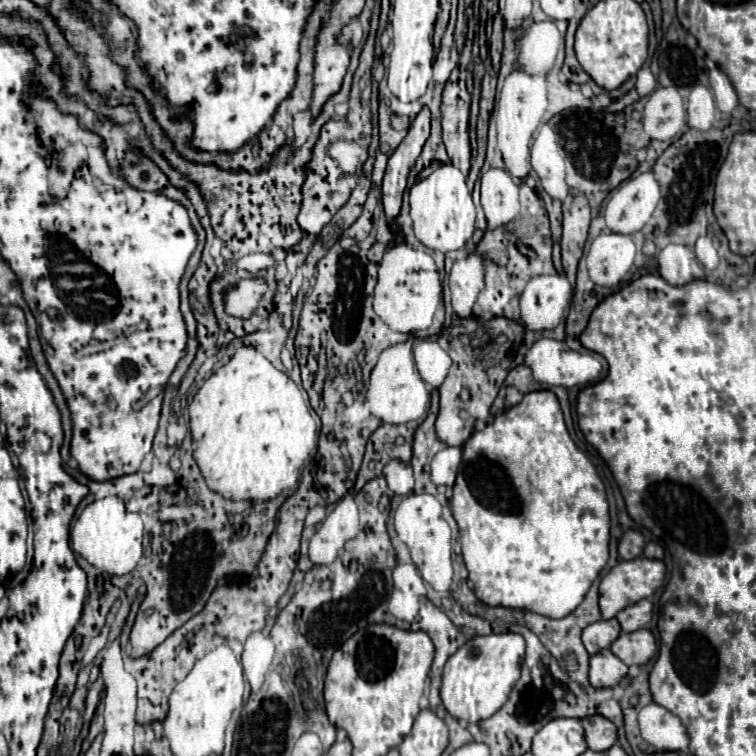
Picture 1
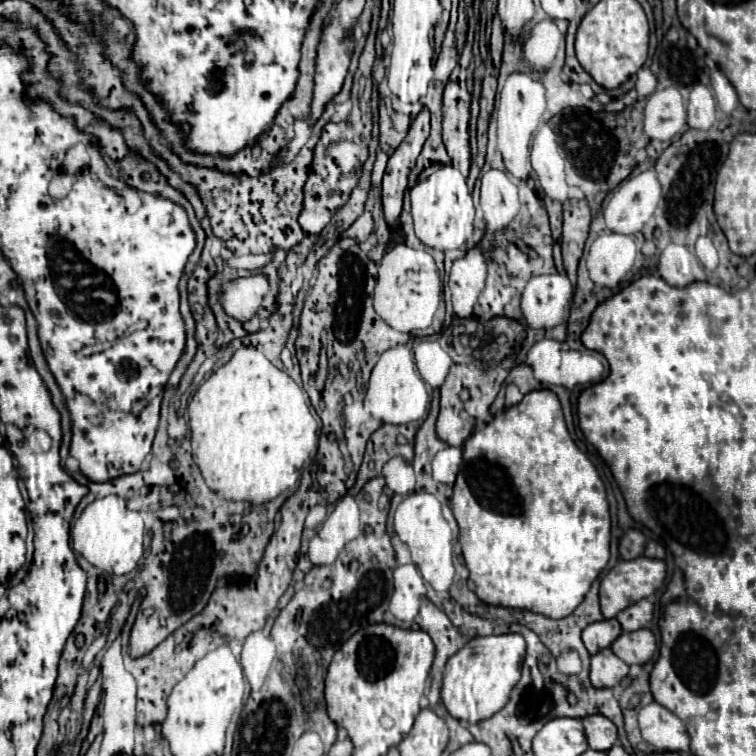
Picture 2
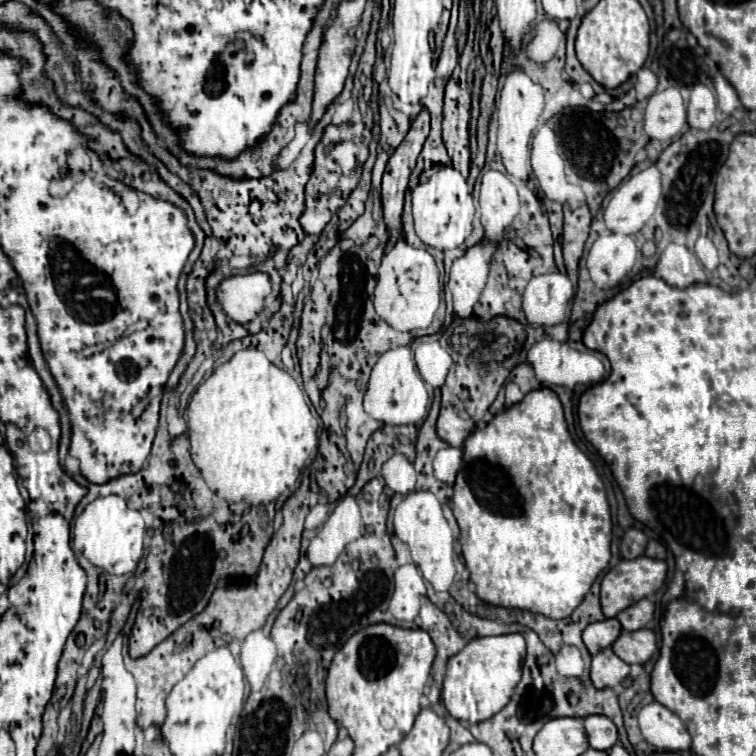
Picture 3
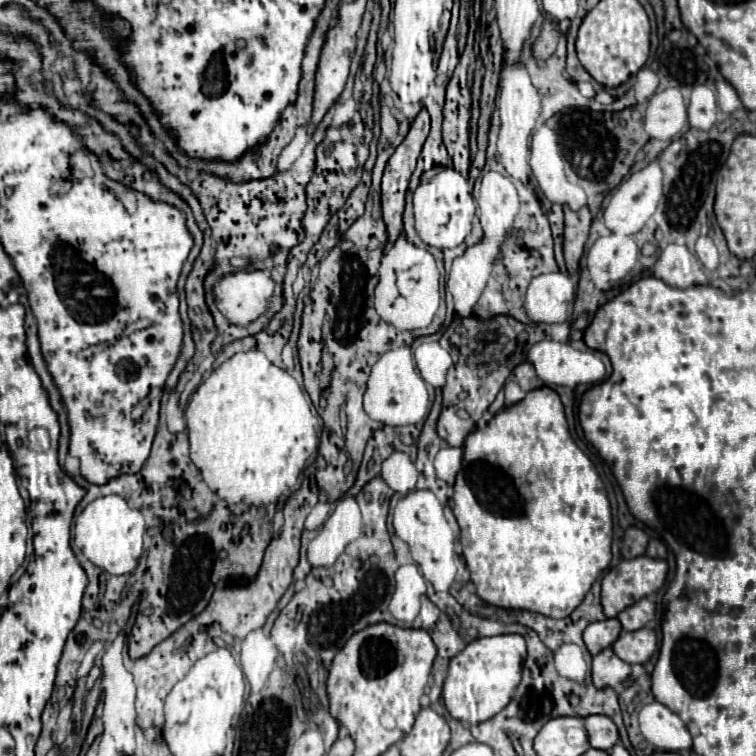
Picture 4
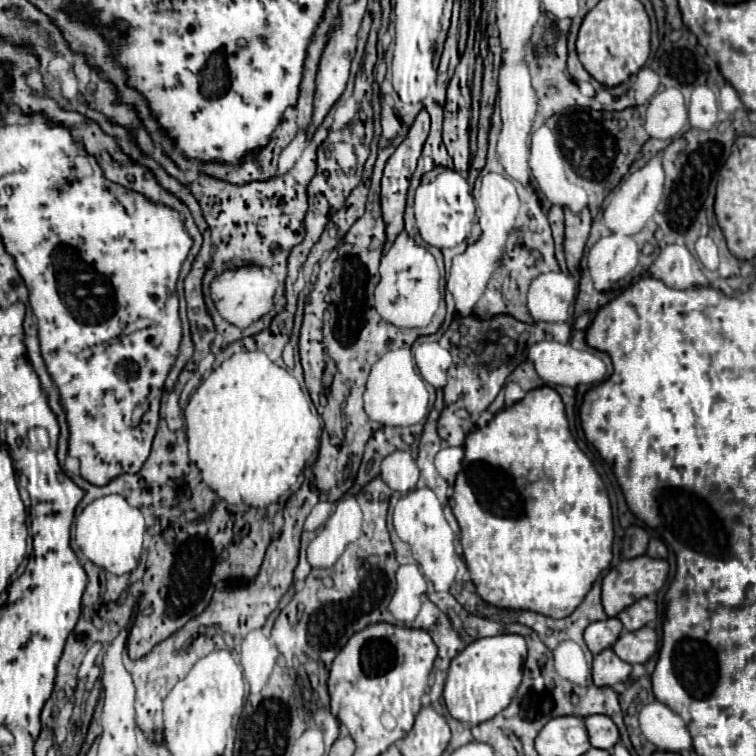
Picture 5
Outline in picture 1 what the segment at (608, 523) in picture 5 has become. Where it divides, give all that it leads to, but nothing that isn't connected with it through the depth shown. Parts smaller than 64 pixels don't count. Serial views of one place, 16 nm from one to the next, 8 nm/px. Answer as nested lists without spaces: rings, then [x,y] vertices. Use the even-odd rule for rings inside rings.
[[[538,390],[538,392],[526,394],[520,404],[516,404],[508,412],[496,416],[494,422],[490,422],[484,430],[474,432],[466,440],[466,444],[462,448],[462,464],[460,464],[460,472],[456,476],[454,496],[450,500],[450,508],[452,508],[452,514],[458,522],[458,526],[460,526],[460,538],[458,540],[462,544],[464,564],[470,572],[468,578],[474,582],[476,596],[488,606],[520,608],[520,610],[530,610],[530,612],[536,612],[536,614],[542,614],[548,618],[564,618],[580,604],[580,600],[584,600],[588,588],[598,578],[600,570],[606,566],[608,556],[610,556],[608,554],[610,514],[608,514],[608,500],[606,500],[604,484],[602,484],[594,464],[578,450],[578,446],[570,438],[566,424],[564,424],[562,410],[560,410],[560,402],[558,402],[556,394],[550,390]]]

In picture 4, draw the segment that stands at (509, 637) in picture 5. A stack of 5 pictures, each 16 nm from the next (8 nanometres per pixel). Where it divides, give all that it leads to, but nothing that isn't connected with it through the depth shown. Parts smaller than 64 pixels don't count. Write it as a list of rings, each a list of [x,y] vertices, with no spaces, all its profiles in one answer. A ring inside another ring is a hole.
[[[502,634],[490,638],[476,638],[460,654],[450,660],[444,682],[444,704],[452,718],[468,724],[480,724],[504,710],[516,686],[522,680],[522,664],[526,658],[526,642],[520,634]]]

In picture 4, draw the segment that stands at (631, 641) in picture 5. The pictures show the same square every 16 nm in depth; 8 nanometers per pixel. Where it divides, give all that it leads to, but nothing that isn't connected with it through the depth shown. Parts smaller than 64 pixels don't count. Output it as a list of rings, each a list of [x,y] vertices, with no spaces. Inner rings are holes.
[[[640,628],[636,632],[622,632],[614,642],[612,650],[628,664],[644,664],[658,648],[656,632],[650,628]]]

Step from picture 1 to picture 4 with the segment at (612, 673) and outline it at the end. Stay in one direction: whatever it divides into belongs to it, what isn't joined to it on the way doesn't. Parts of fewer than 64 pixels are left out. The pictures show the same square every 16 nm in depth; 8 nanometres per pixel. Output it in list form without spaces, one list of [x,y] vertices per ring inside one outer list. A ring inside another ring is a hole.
[[[612,648],[602,650],[592,660],[592,682],[596,688],[616,686],[630,676],[630,664],[620,660]]]

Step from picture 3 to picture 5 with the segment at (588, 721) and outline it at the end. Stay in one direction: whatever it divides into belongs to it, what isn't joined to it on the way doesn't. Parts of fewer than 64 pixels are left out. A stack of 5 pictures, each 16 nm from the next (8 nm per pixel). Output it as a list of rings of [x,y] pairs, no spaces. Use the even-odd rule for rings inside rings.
[[[604,714],[588,716],[586,718],[586,730],[588,730],[588,736],[590,736],[590,744],[594,748],[610,750],[620,740],[618,726],[612,722],[610,716],[604,716]]]

